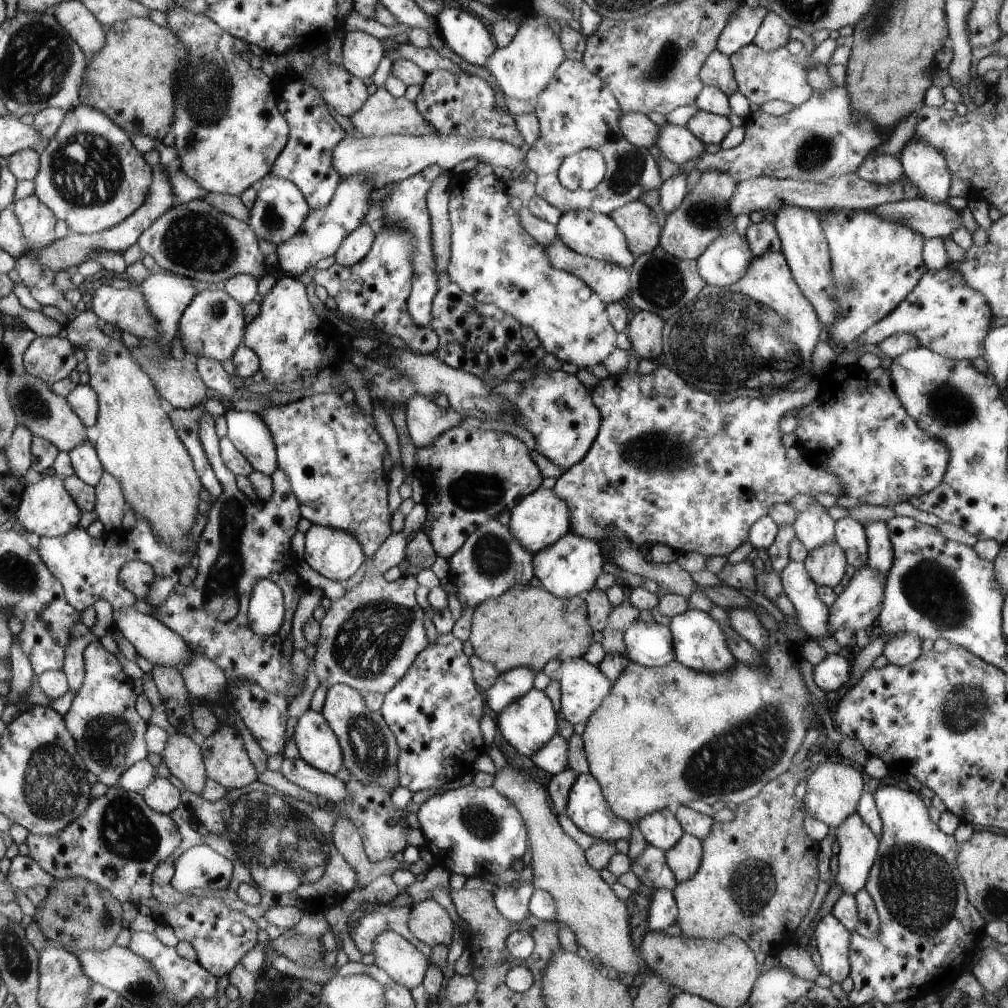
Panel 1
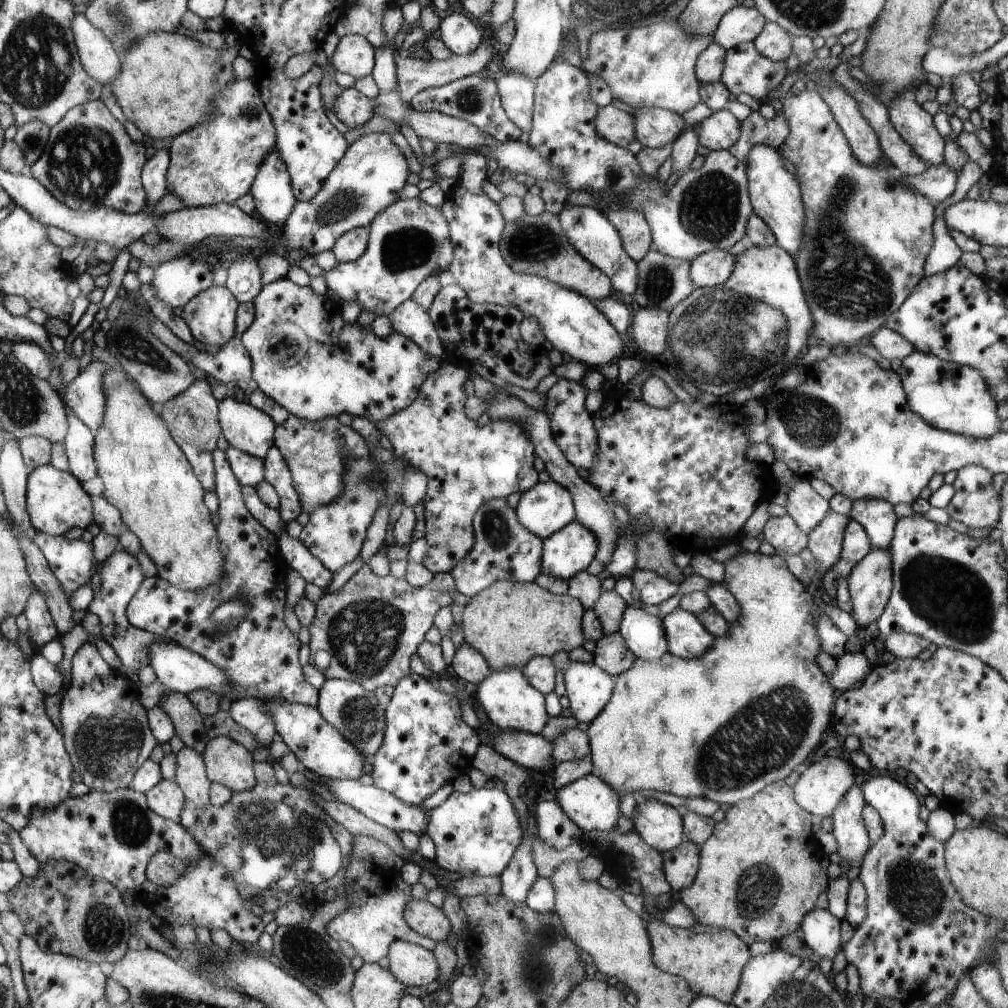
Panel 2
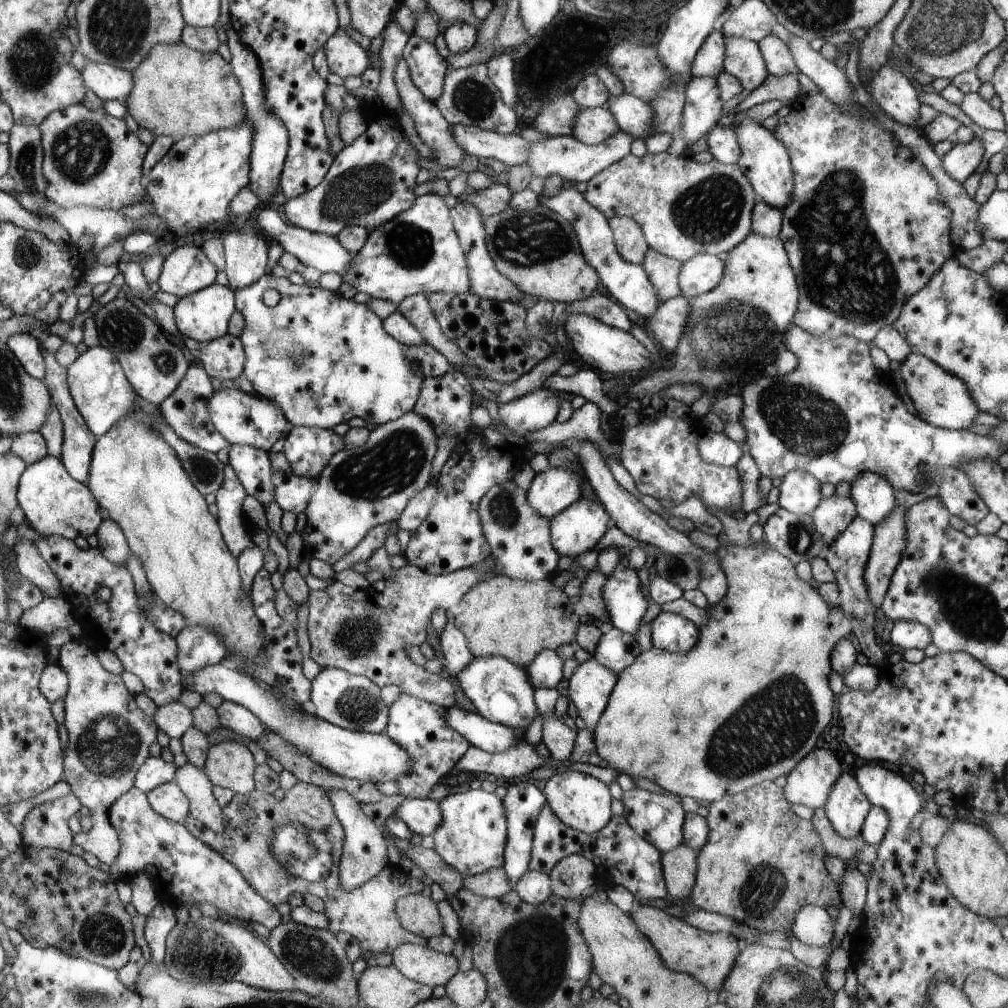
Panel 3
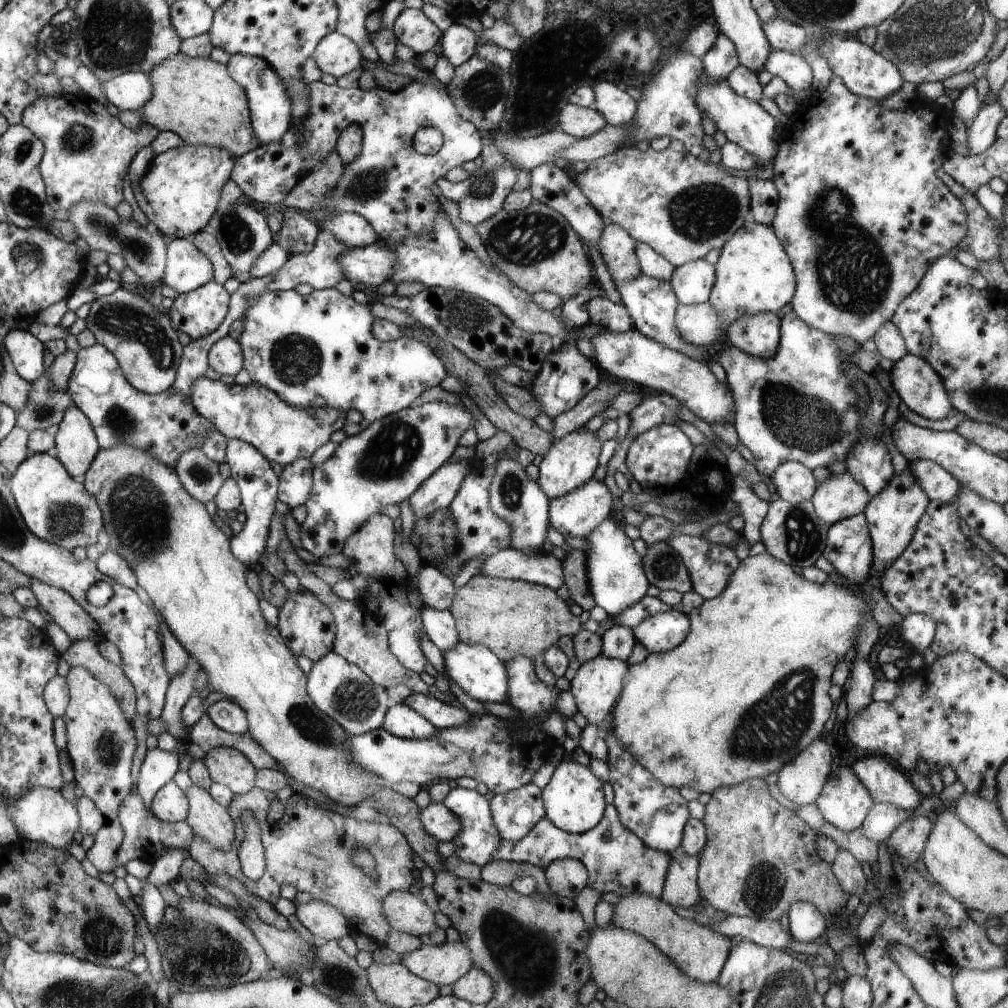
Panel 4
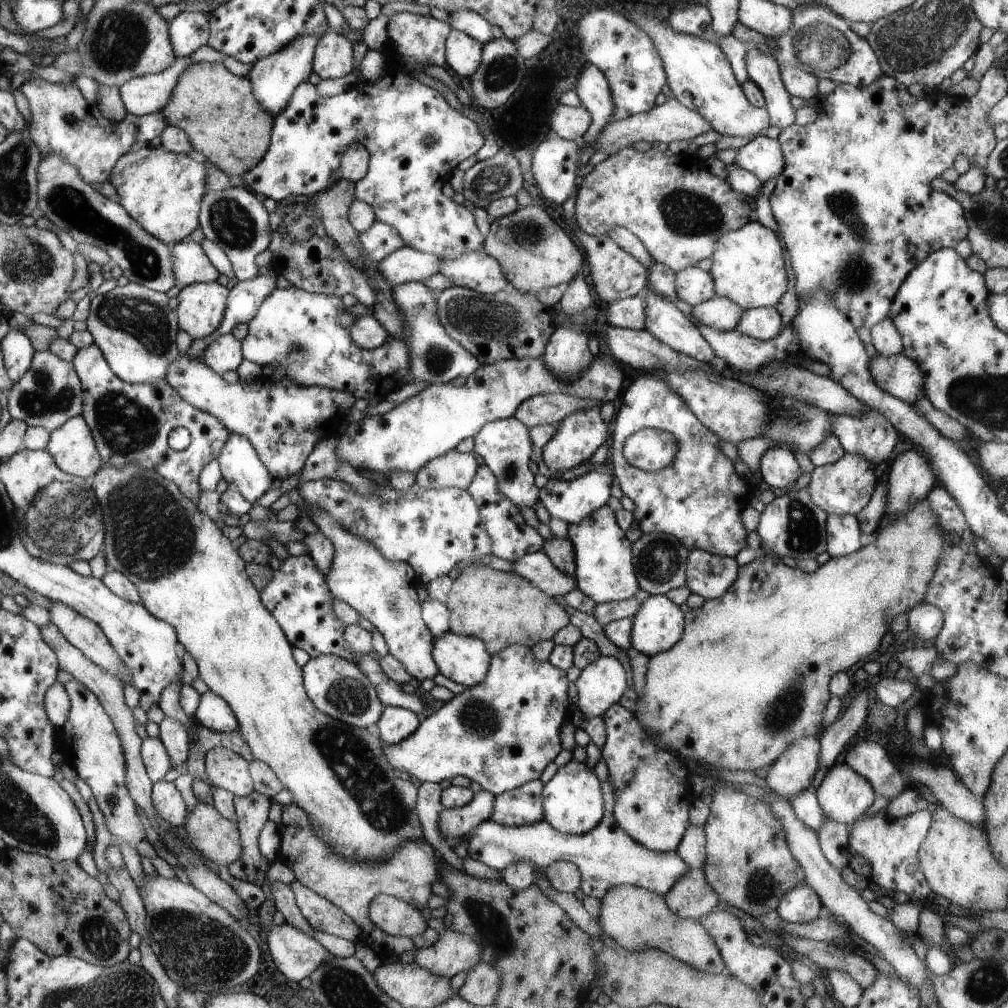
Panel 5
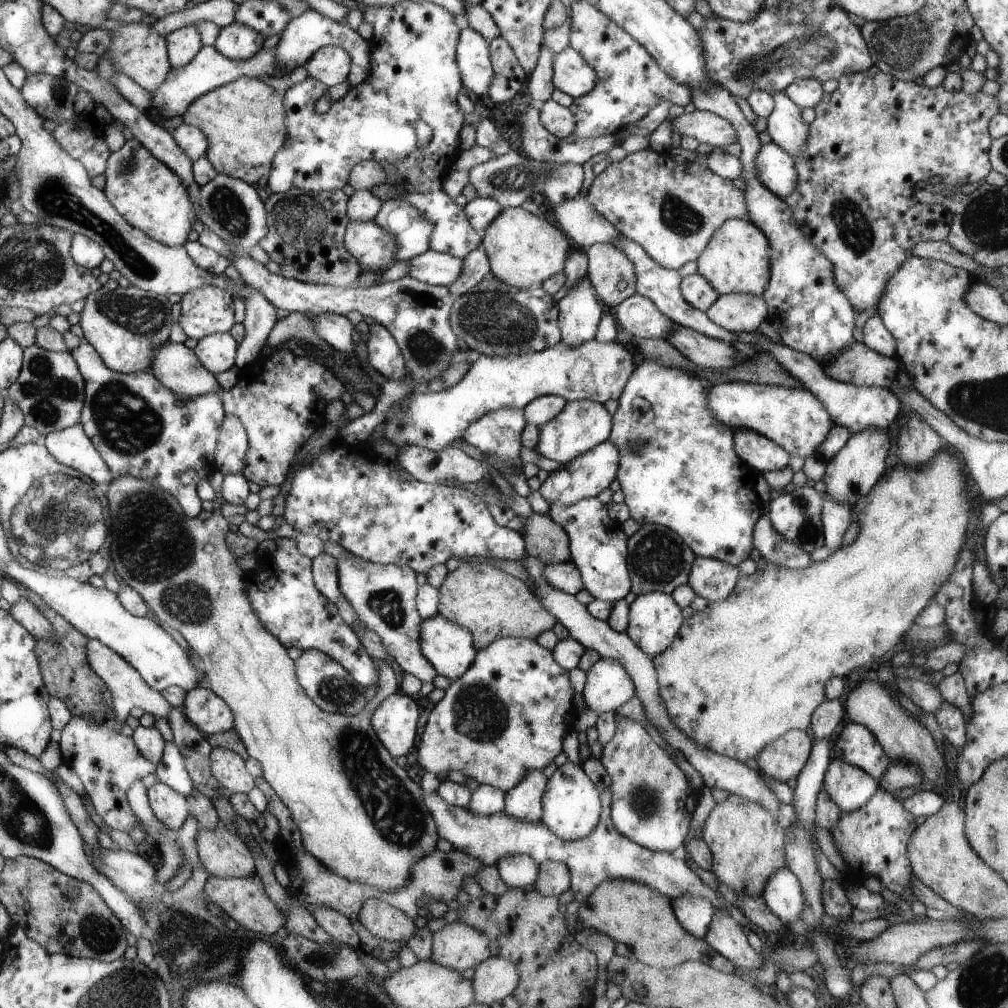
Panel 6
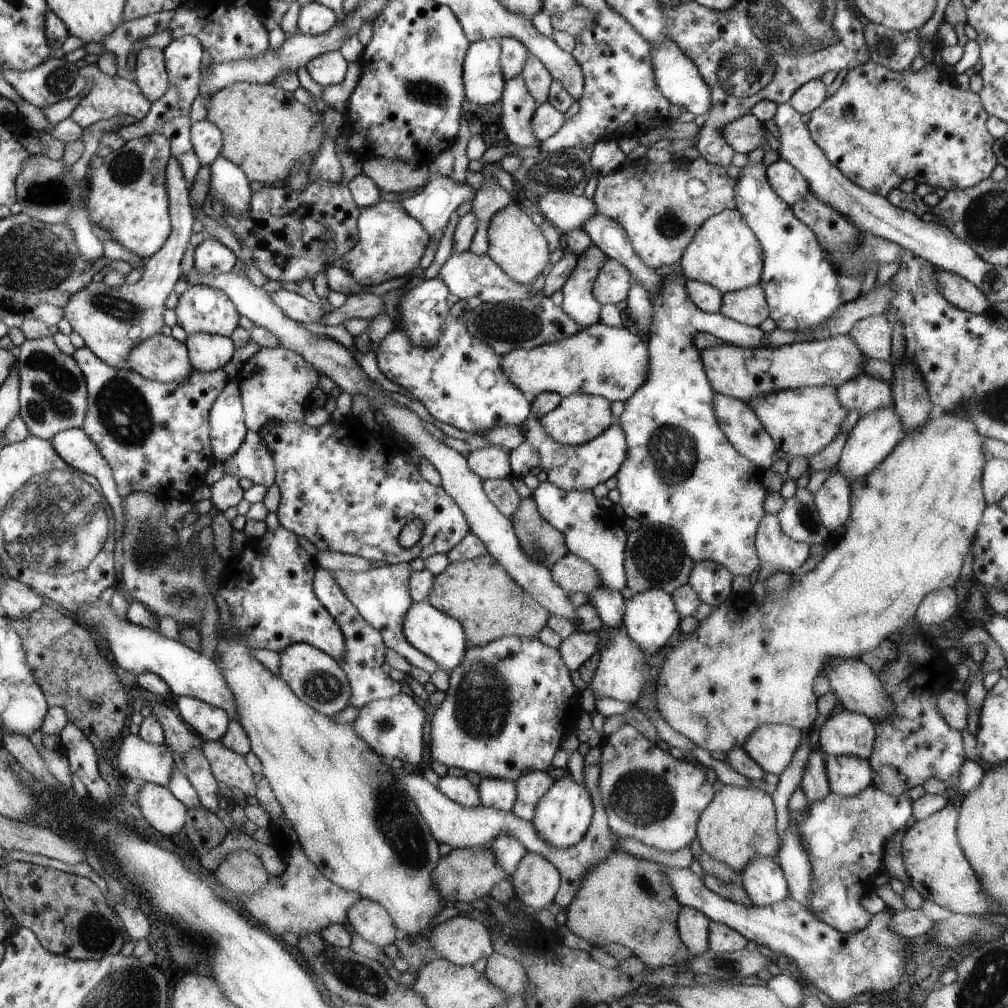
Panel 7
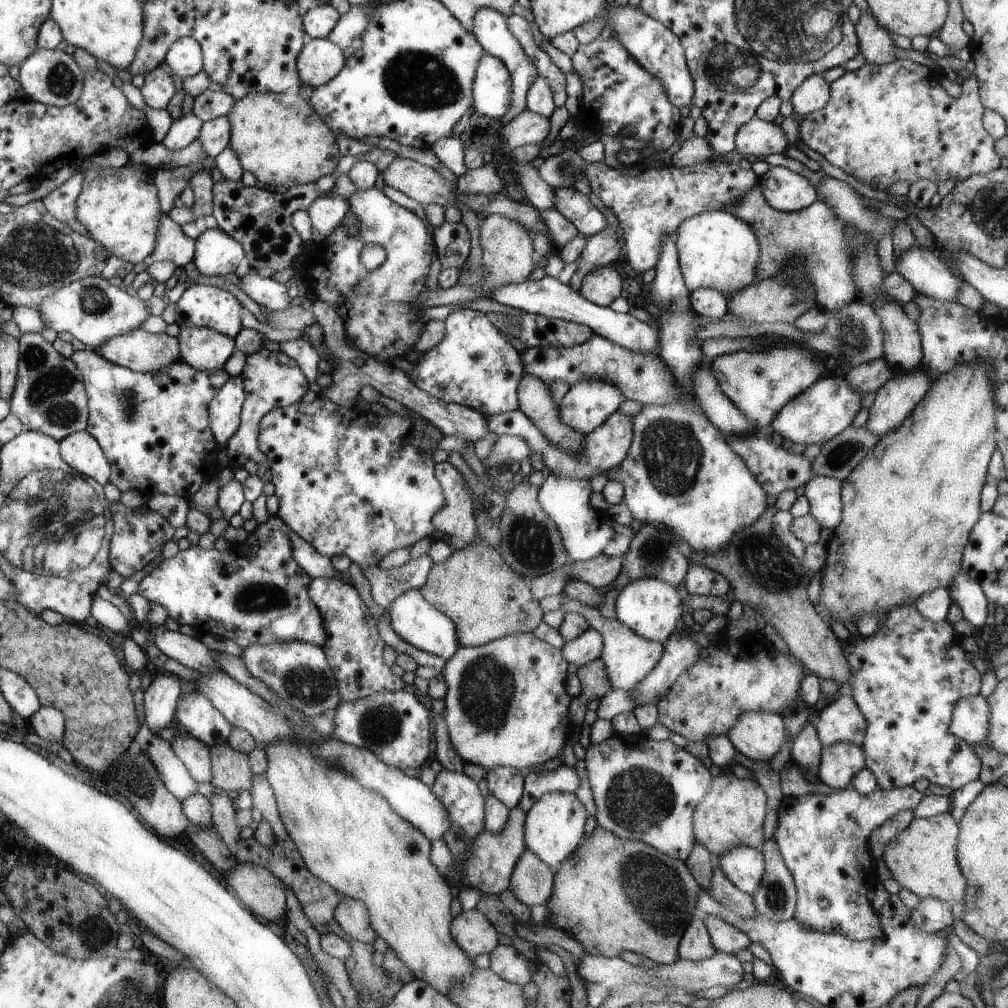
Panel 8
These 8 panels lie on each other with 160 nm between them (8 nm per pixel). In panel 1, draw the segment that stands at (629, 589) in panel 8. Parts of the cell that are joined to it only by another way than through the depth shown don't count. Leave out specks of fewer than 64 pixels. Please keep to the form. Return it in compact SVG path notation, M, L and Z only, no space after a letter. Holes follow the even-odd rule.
M688 609L686 612L673 616L668 628L673 638L674 658L692 670L729 673L737 661L727 645L727 635L723 627L706 611Z

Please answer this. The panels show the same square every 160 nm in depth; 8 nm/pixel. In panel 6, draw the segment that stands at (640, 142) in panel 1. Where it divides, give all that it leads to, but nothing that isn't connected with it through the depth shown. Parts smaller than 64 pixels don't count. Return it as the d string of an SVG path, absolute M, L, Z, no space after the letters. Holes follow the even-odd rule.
M552 99L541 106L539 120L555 138L566 138L572 134L572 130L576 130L576 116L572 114L572 110L558 105Z

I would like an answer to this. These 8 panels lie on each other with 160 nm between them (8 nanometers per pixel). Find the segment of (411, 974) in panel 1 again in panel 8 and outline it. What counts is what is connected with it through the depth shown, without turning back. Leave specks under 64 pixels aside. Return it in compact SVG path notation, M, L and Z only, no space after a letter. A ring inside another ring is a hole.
M477 909L460 912L451 931L456 944L470 956L470 962L481 954L490 955L499 946L499 934Z

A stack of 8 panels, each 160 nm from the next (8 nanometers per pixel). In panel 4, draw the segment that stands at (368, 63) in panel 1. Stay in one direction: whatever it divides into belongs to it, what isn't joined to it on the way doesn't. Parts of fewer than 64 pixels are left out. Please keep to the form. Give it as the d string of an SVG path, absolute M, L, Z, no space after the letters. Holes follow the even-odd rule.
M337 30L327 34L312 53L315 63L324 74L340 78L351 70L361 67L363 53L356 42Z

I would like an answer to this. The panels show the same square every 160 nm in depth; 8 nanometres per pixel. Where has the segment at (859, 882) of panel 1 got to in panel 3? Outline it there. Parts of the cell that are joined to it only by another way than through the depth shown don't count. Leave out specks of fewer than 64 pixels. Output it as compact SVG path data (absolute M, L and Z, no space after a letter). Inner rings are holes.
M849 773L836 779L823 806L834 830L844 838L861 834L861 826L872 807L855 776Z

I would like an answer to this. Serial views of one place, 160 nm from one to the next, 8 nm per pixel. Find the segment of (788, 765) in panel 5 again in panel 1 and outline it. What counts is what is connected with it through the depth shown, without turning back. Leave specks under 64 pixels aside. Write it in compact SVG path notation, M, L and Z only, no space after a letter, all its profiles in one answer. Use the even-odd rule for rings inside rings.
M816 761L808 778L803 805L808 815L821 820L836 830L848 815L856 813L861 794L864 793L863 777L858 768L842 762Z

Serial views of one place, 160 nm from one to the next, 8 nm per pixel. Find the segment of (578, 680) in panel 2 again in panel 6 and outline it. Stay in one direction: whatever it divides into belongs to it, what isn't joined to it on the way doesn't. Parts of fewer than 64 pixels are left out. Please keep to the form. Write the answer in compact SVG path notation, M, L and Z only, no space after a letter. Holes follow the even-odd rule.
M601 658L586 672L584 700L598 714L608 713L626 704L635 694L635 684L622 663Z

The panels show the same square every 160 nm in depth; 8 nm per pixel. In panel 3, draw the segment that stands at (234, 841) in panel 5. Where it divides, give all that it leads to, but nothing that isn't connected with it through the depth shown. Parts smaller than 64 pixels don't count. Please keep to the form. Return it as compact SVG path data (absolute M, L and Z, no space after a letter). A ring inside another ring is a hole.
M187 763L177 770L177 779L184 794L190 799L190 816L200 821L207 829L223 833L227 828L223 807L214 795L214 783L207 773Z

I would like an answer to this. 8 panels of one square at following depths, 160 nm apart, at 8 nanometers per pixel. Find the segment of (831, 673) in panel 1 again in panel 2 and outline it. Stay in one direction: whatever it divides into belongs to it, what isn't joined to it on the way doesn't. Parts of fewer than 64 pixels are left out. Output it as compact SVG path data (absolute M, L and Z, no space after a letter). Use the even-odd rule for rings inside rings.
M861 651L859 653L846 653L836 659L835 671L828 677L834 690L852 690L858 686L871 671L869 660Z

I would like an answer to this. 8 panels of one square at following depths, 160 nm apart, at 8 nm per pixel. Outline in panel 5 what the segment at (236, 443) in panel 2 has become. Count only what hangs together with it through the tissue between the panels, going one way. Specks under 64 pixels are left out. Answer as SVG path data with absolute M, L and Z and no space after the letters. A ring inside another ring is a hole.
M188 354L176 358L168 369L165 382L192 406L220 419L231 434L248 438L270 476L282 481L303 470L318 442L332 434L340 435L339 428L347 422L347 413L353 410L355 403L354 396L346 390L298 386L288 382L288 378L273 382L262 375L250 383L228 384L222 375Z

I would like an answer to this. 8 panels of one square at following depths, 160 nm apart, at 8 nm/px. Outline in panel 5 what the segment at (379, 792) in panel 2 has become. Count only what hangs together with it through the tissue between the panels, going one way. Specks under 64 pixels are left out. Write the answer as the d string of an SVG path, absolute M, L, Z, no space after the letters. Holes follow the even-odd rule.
M480 790L474 800L458 809L442 808L438 818L440 836L450 841L463 841L481 823L491 819L496 796L488 790Z

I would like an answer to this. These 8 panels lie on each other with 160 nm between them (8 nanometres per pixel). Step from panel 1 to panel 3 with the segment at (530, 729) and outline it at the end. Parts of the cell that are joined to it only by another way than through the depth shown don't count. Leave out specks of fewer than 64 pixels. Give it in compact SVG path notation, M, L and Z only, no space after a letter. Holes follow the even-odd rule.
M498 655L474 657L466 668L457 672L462 692L470 698L474 708L489 721L508 728L525 728L538 716L538 704L535 702L535 686L523 667L516 666L507 658Z

